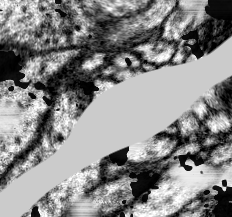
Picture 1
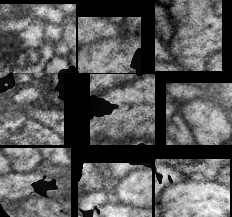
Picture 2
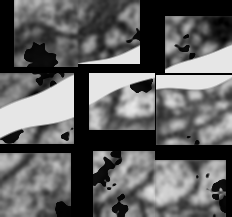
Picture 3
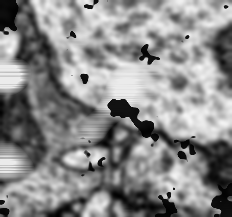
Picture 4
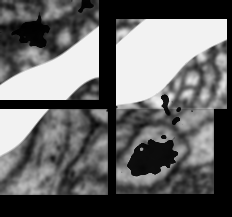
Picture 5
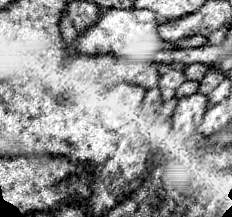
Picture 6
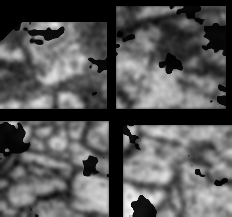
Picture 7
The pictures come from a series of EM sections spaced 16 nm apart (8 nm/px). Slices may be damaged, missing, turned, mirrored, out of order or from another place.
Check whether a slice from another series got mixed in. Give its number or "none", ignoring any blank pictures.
4

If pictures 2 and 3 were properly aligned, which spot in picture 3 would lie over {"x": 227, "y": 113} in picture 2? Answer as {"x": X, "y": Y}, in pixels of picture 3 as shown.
{"x": 127, "y": 121}

